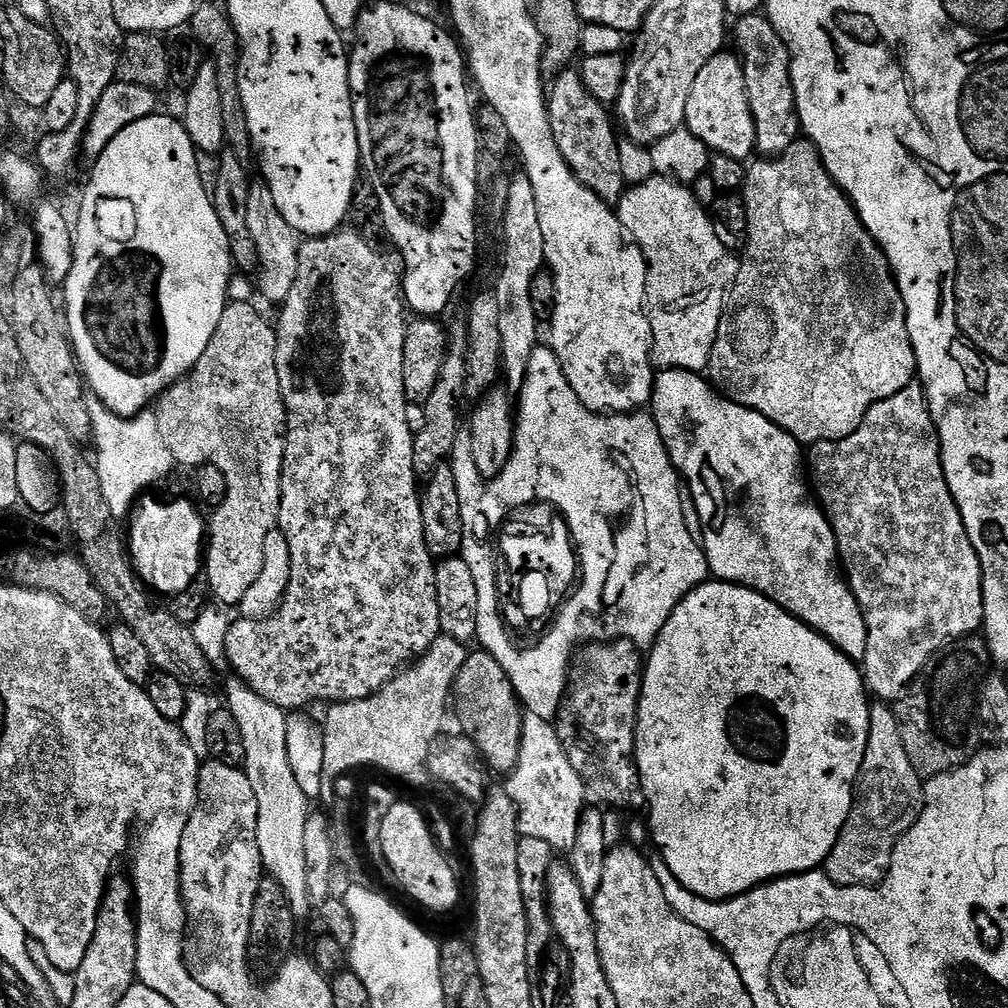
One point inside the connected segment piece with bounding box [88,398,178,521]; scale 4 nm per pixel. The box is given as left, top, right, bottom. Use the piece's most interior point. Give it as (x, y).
(124, 444)

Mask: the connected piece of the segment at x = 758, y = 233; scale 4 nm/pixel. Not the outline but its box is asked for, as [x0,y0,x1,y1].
[710,138,918,446]

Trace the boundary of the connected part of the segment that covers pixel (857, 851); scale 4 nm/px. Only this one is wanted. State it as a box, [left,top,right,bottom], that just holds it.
[822,702,925,888]

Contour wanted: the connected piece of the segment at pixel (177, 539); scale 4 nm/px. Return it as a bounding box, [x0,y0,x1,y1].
[128,498,205,595]

